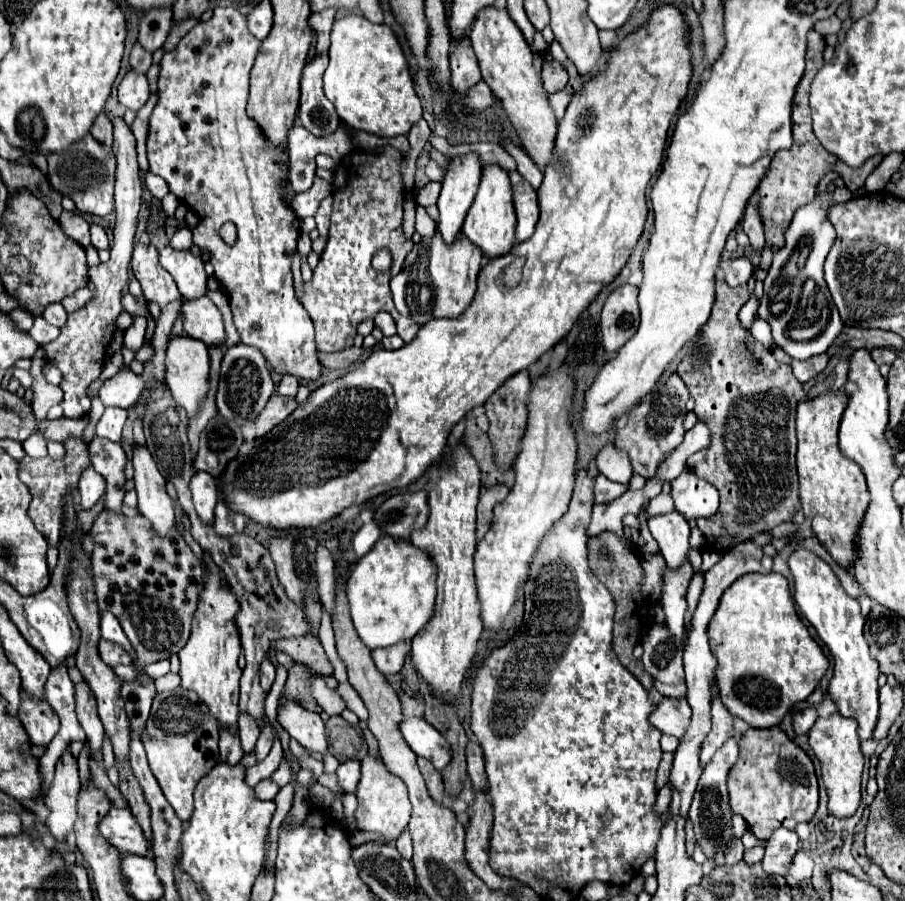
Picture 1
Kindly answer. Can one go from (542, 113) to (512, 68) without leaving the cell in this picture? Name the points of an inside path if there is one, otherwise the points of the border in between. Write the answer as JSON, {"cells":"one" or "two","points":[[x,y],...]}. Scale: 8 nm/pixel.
{"cells":"one","points":[[528,93]]}

